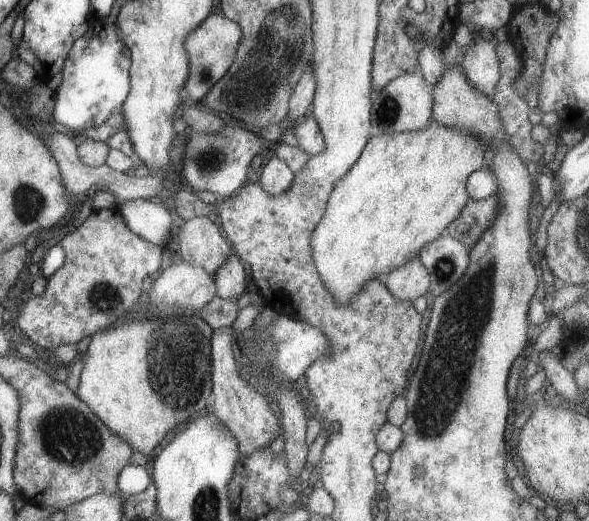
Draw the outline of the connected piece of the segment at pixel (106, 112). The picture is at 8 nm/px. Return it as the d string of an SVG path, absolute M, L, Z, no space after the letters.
M92 17L86 36L74 43L62 70L64 77L52 96L54 122L76 133L100 127L110 115L121 109L130 91L130 61L122 55L122 47L115 23Z

